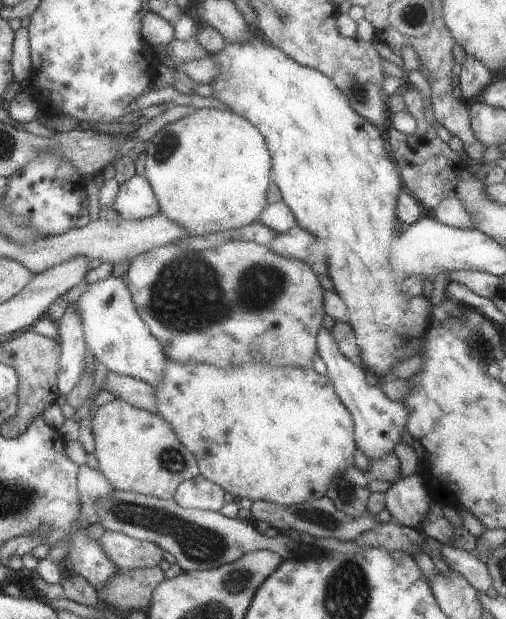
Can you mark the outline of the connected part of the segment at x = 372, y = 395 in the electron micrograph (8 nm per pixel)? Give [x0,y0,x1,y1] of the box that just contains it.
[316,326,408,461]

